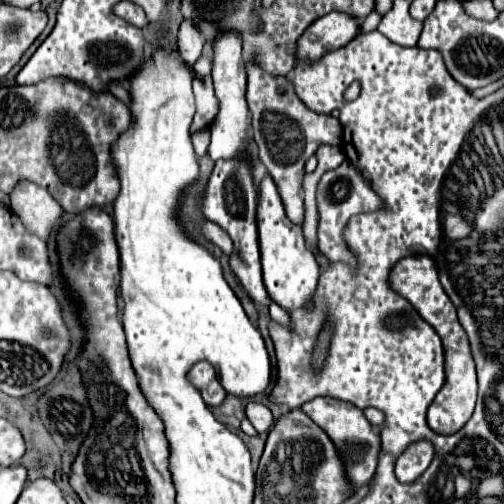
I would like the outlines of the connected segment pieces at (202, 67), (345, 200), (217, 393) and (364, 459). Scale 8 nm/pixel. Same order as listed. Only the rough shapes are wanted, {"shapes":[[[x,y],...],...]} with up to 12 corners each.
{"shapes":[[[208,47],[202,57],[194,63],[198,77],[210,75],[212,61],[208,57]],[[350,161],[318,183],[318,249],[358,267],[344,229],[352,215],[384,209]],[[208,361],[190,367],[186,379],[208,407],[224,401],[214,367]],[[316,397],[302,411],[340,449],[352,487],[378,465],[380,433],[356,405]]]}

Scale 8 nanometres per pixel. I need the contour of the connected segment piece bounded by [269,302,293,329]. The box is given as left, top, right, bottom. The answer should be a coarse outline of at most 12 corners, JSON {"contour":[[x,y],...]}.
{"contour":[[272,302],[269,315],[279,324],[290,329],[292,322],[287,311]]}

